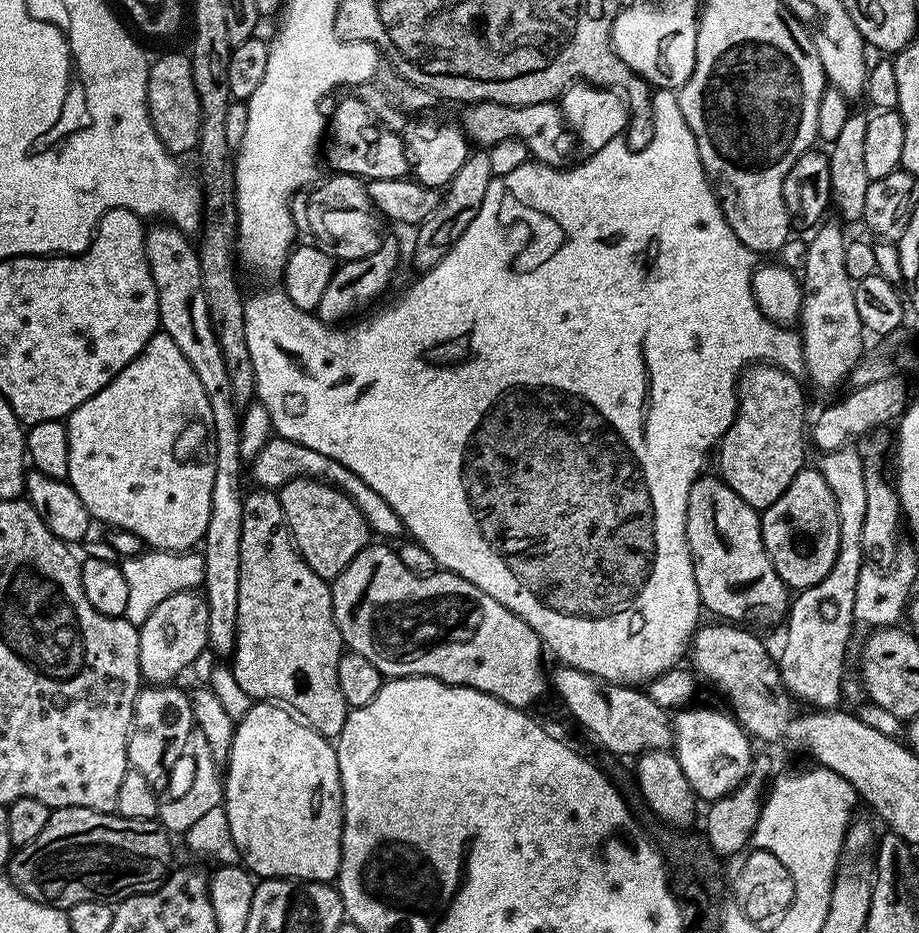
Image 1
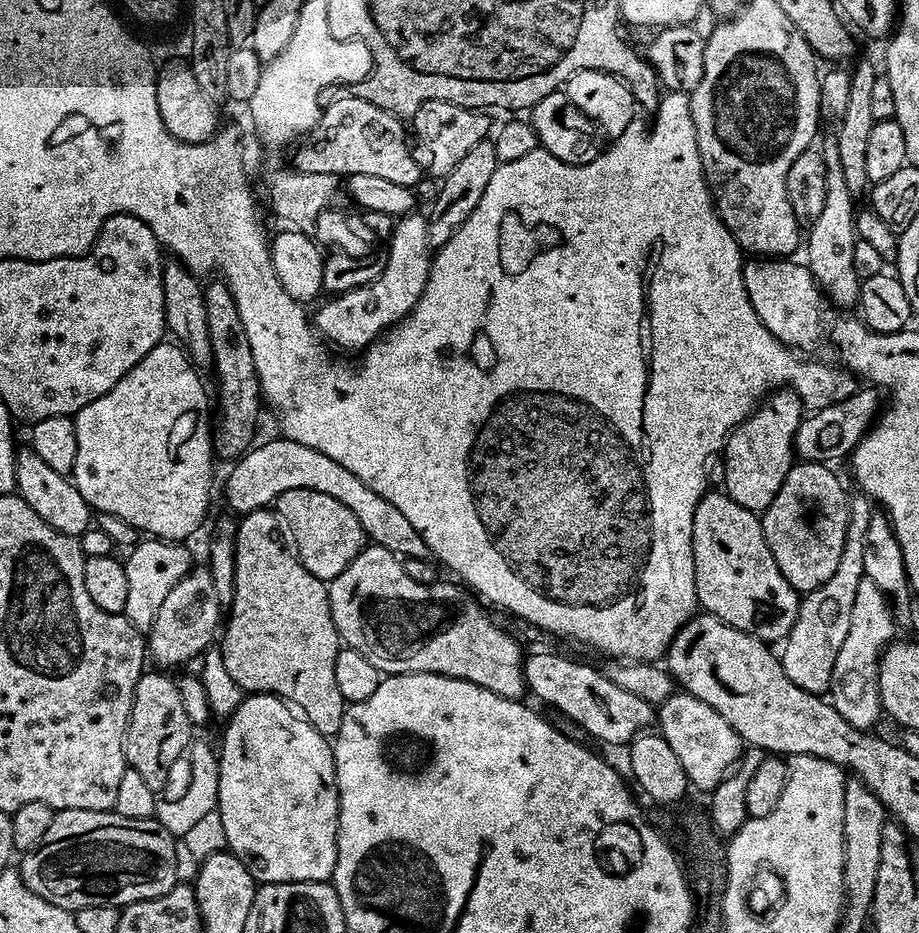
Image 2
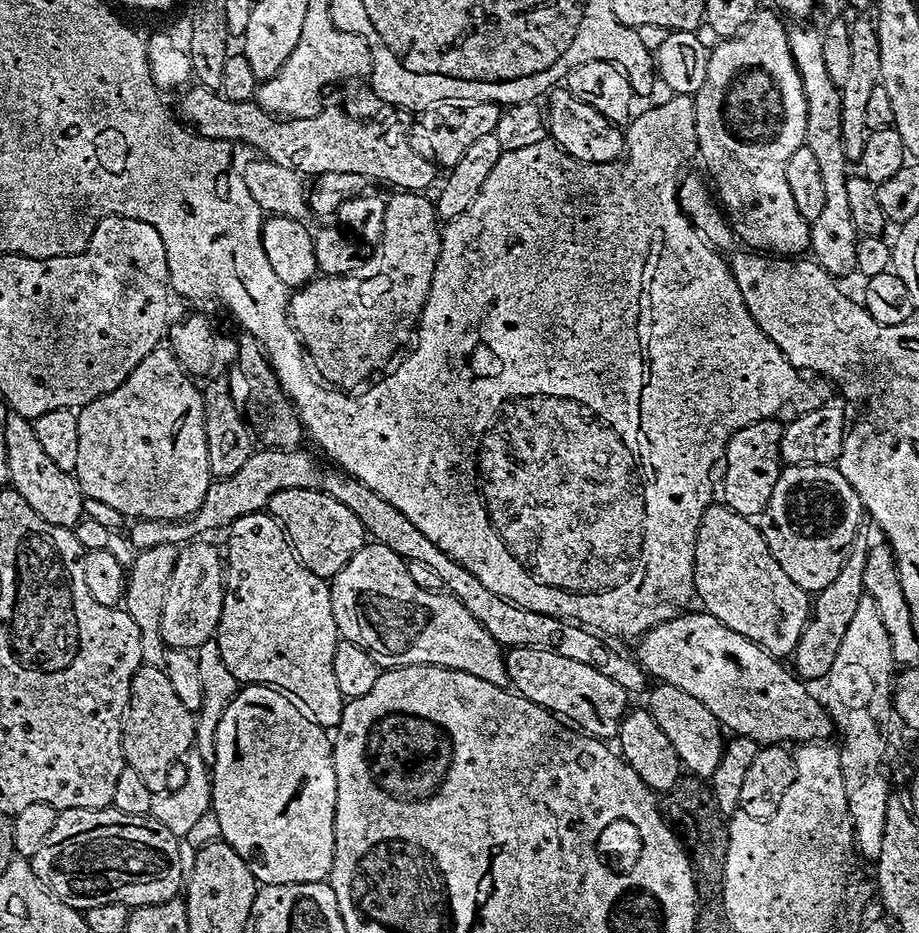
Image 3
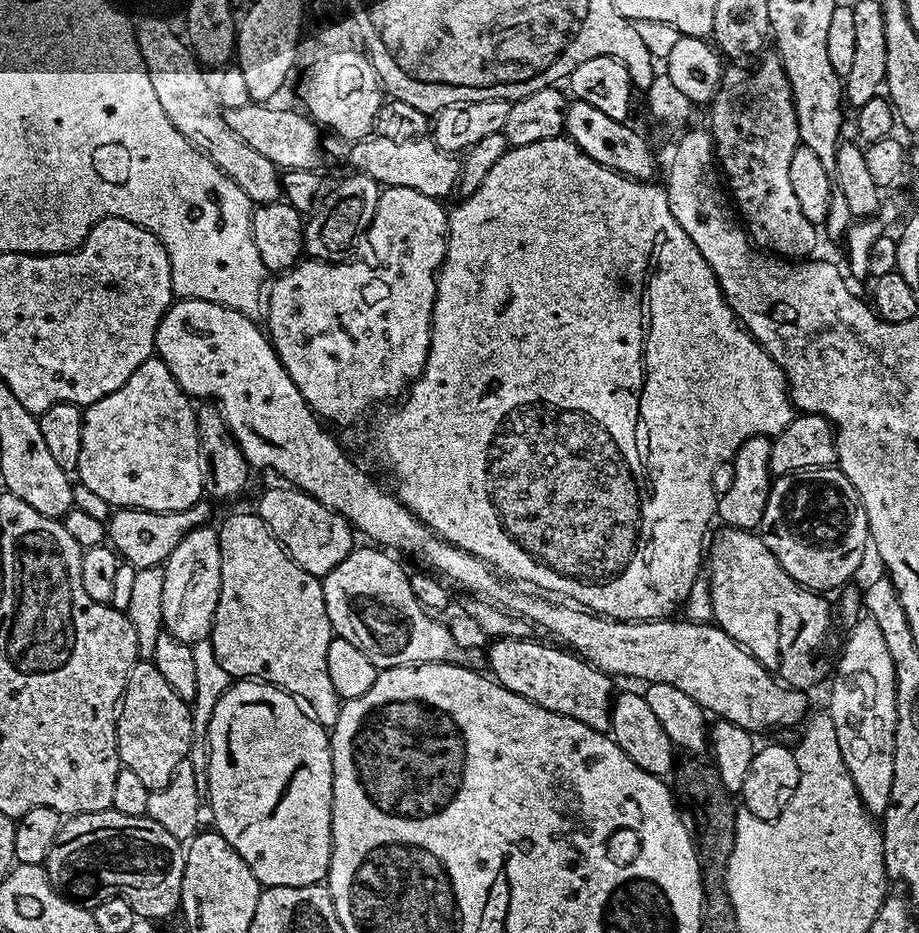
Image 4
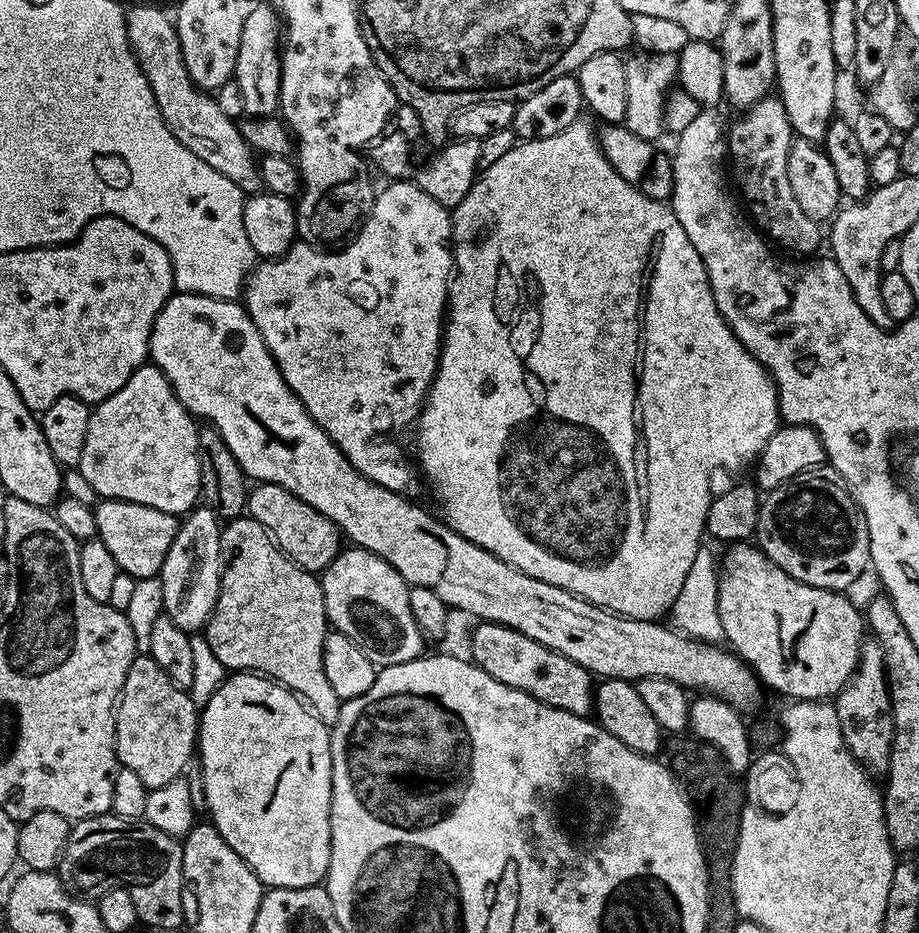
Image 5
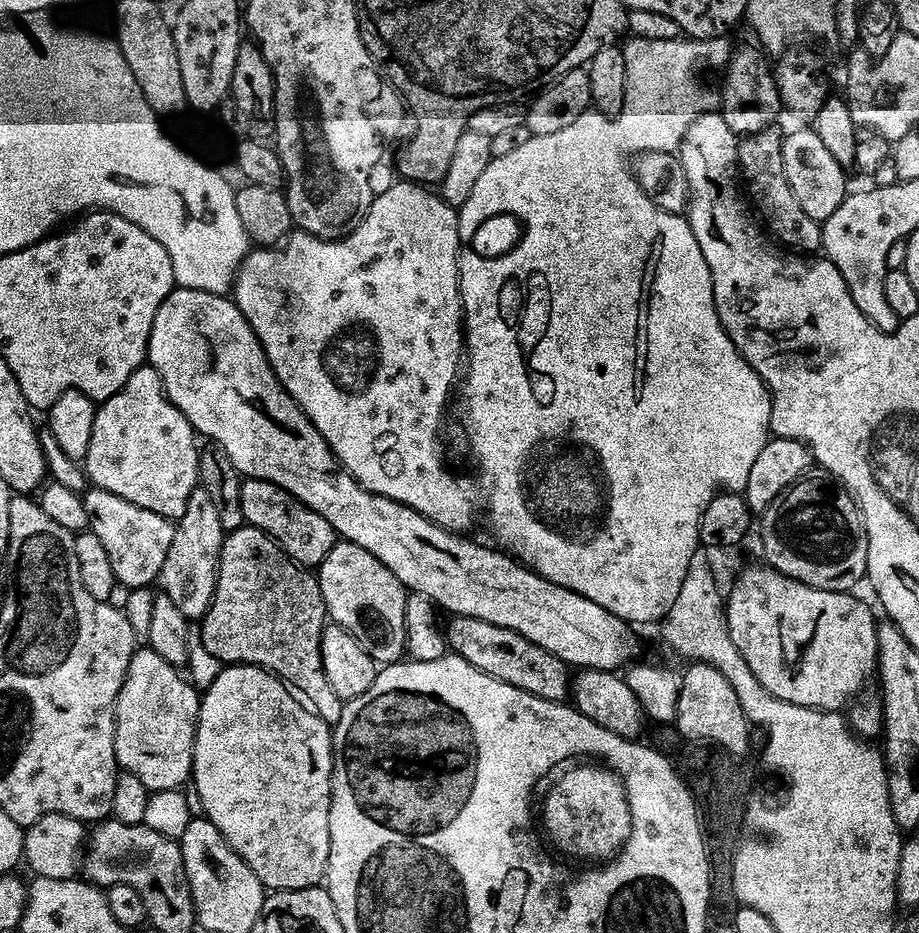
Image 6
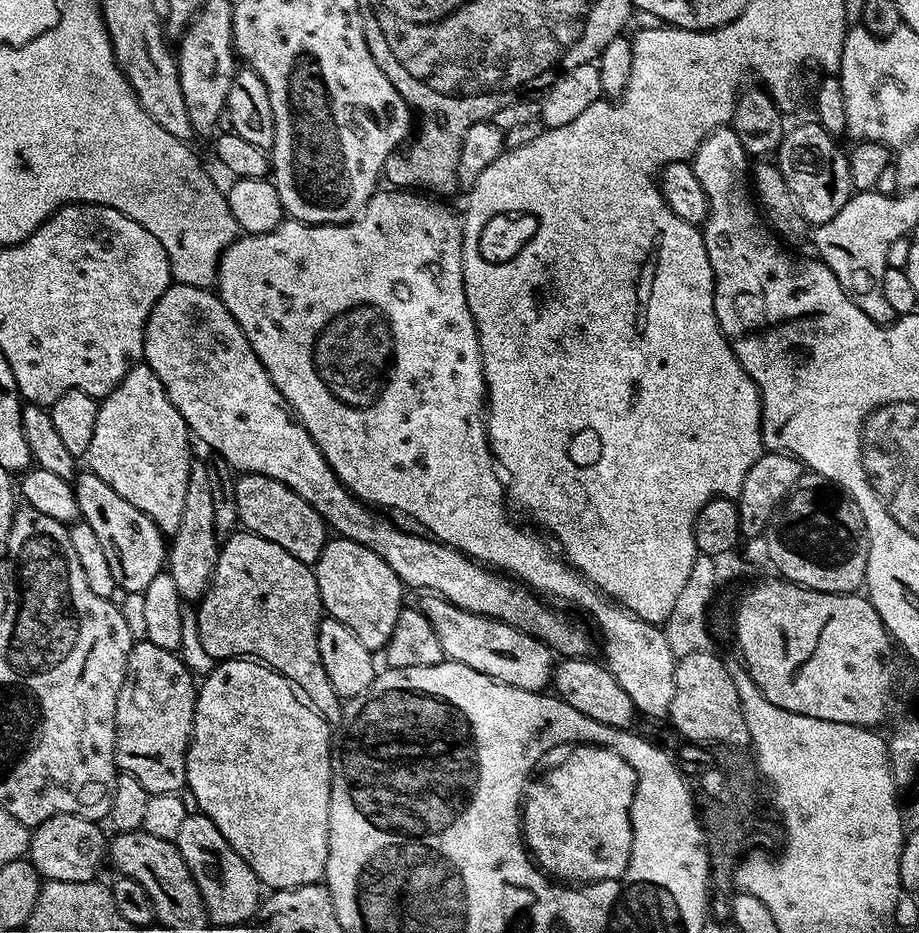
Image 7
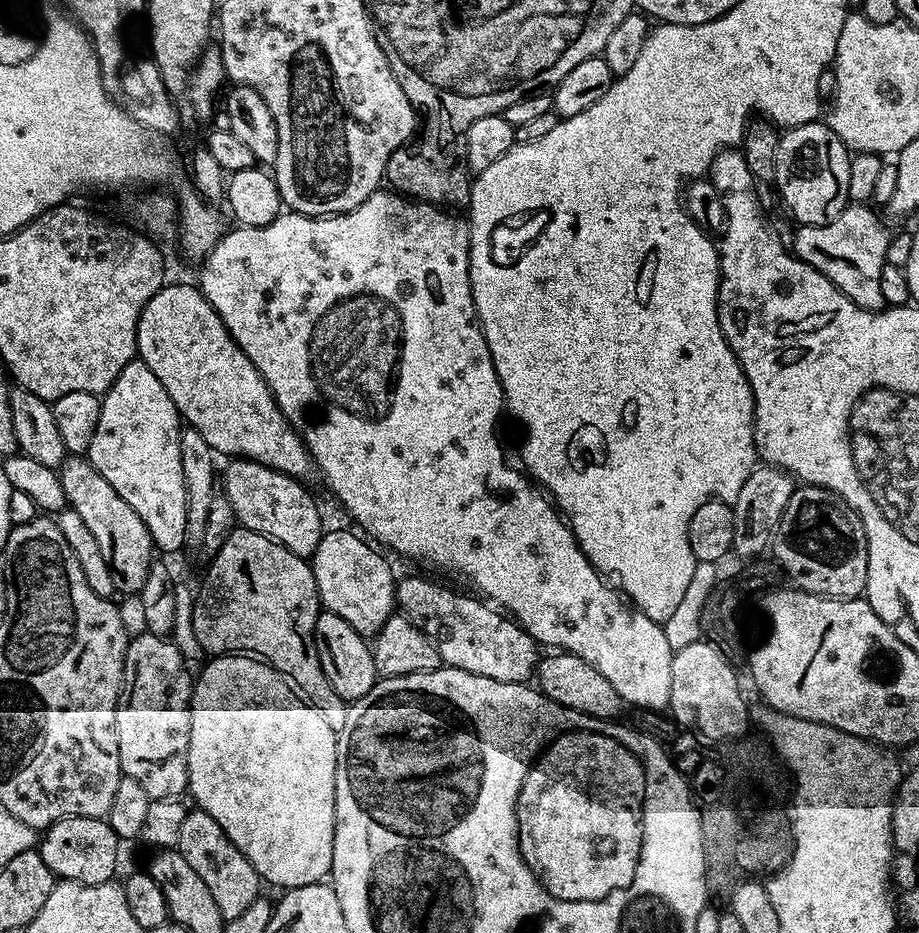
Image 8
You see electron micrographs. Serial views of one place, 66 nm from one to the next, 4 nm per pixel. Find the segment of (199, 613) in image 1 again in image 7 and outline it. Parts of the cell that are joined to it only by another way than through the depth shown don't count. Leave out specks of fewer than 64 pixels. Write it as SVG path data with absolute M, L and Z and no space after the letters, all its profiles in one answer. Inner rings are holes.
M193 463L186 482L182 522L178 522L178 530L171 537L170 547L166 552L166 570L172 576L181 600L185 602L196 602L203 597L212 582L212 567L216 565L218 541L215 536L213 494L207 470L207 463Z

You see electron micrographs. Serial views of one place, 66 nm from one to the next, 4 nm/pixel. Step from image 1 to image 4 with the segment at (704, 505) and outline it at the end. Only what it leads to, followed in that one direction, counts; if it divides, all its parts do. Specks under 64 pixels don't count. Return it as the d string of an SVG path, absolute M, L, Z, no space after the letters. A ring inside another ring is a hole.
M746 528L719 529L716 537L711 537L706 548L706 579L710 586L710 602L712 603L712 620L717 628L721 628L734 642L738 642L750 652L767 672L771 672L777 680L790 688L808 690L824 676L824 668L816 661L816 655L828 636L828 627L834 620L834 608L827 604L825 597L809 588L803 588L770 554L766 542L760 540L755 531Z

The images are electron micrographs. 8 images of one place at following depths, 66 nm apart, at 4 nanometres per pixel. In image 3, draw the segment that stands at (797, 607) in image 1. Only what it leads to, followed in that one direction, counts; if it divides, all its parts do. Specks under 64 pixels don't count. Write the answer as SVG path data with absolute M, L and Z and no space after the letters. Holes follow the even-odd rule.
M861 534L854 538L850 554L842 570L834 578L834 582L830 582L826 590L815 593L811 601L808 625L804 627L802 638L792 656L792 662L796 666L794 667L795 673L801 679L813 682L812 680L820 679L821 681L828 676L830 667L834 664L834 659L838 654L838 646L846 634L846 625L850 623L850 617L858 607L858 602L865 596L862 586L862 570L866 570L866 558L870 547L870 540L867 540L866 536Z

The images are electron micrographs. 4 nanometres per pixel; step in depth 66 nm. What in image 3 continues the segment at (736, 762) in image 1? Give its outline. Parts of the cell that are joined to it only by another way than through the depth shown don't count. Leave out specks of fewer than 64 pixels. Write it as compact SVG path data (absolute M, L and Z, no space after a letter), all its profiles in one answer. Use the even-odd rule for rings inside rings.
M663 682L657 683L655 687L647 693L649 696L646 701L647 710L654 722L662 726L666 738L670 738L674 750L678 750L681 765L691 775L711 778L714 770L718 770L718 762L724 753L725 729L718 722L718 718L714 718L714 714L710 714L710 710L706 710L706 706L698 702L698 698L686 694L686 690L678 690L678 686L670 686Z

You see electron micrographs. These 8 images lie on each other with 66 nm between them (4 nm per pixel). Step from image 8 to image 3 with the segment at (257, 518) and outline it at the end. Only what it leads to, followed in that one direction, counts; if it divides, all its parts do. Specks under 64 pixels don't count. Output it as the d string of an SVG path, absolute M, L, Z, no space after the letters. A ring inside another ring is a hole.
M309 488L278 490L278 494L270 498L266 511L284 527L302 566L325 578L338 575L342 566L346 566L346 562L350 562L350 558L354 558L356 551L366 543L364 523L352 511L346 510L338 498L325 492Z

